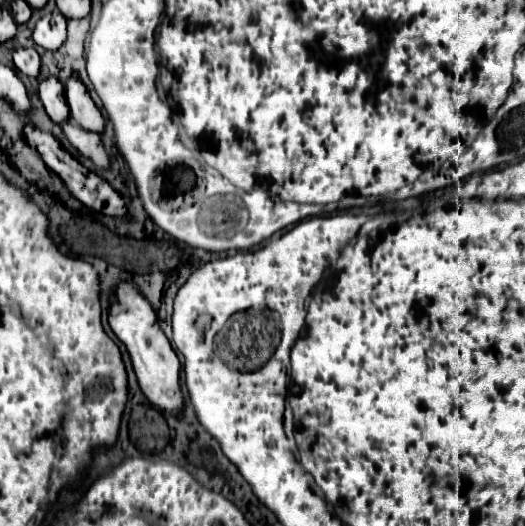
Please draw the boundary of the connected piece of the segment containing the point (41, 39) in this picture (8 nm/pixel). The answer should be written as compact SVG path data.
M58 11L40 17L32 37L34 43L44 49L58 49L66 39L66 17L62 17L62 13Z

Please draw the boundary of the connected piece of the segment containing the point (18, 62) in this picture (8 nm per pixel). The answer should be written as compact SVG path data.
M16 47L14 49L14 65L28 77L38 77L40 73L40 57L32 47Z

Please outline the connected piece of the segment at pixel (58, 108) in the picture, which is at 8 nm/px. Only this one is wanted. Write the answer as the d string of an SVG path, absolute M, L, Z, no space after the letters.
M54 75L38 79L38 97L52 121L62 125L68 119L70 113L68 113L66 95L64 95L64 85Z

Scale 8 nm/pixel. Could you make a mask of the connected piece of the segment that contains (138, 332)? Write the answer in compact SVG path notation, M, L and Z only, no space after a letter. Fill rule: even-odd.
M120 281L114 291L114 299L108 309L108 323L114 335L126 345L134 373L138 377L140 389L148 397L148 401L164 411L180 413L182 411L182 395L180 395L180 361L166 339L164 331L158 325L156 313L150 301L140 293L140 289L132 281Z

